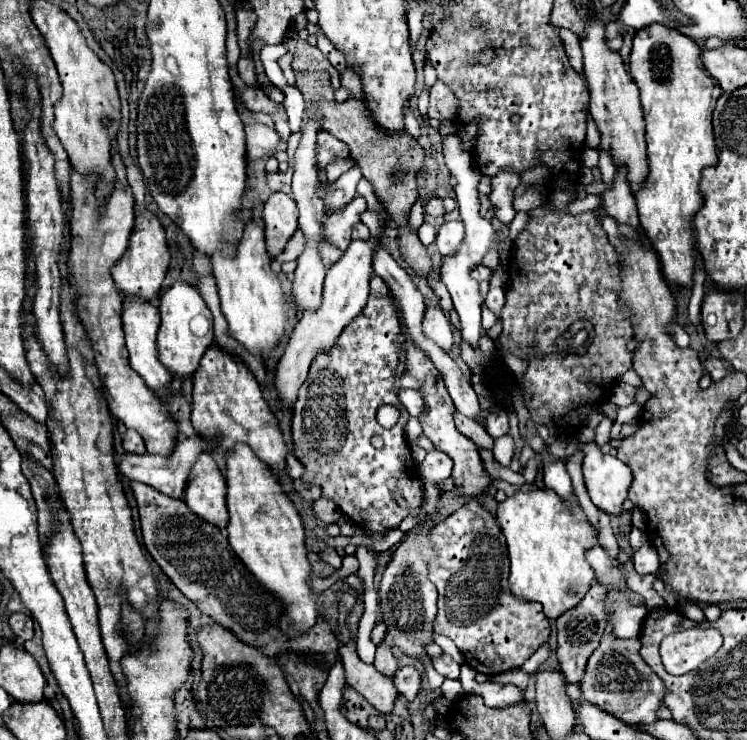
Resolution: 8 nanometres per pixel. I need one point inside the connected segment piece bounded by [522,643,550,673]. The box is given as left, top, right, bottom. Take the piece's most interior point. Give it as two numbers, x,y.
541,655

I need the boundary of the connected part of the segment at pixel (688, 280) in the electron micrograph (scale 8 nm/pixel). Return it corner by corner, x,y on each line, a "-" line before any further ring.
648,25
636,31
628,63
630,75
640,87
650,163
650,175
636,193
638,215
642,229
662,259
664,277
682,287
692,287
696,265
692,219
702,207
698,193
700,171
718,161
712,135
712,111
722,89
704,69
700,53
700,47
690,37
664,25

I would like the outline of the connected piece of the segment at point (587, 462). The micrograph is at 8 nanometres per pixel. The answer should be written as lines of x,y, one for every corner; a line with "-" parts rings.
596,443
582,445
582,451
582,471
592,503
612,517
620,515
632,485
632,471
618,457
604,455

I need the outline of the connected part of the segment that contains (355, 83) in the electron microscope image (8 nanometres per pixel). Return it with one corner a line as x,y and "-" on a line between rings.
346,69
346,73
342,75
342,87
350,89
352,97
362,99
362,93
360,93
360,79
358,79
358,77
354,77
354,75
350,73
350,69

